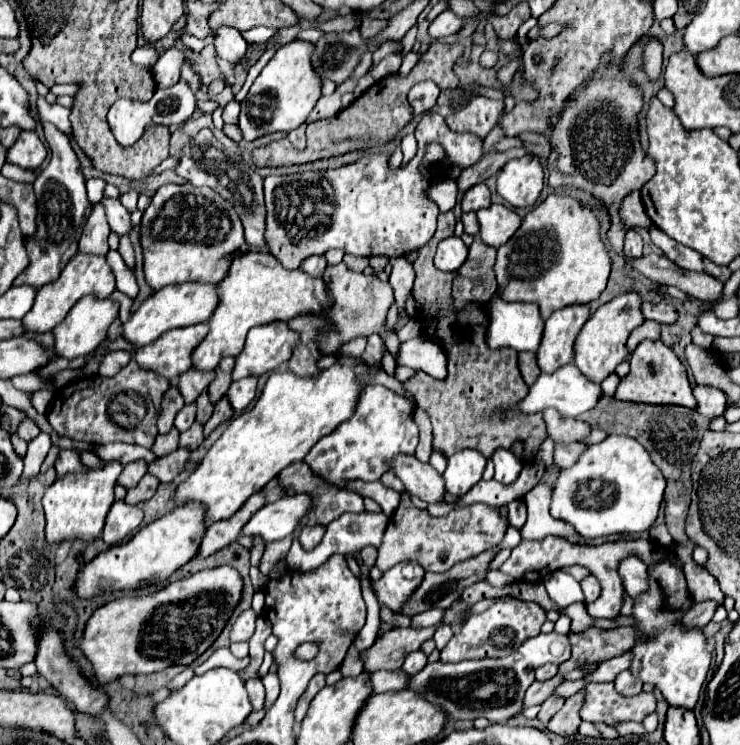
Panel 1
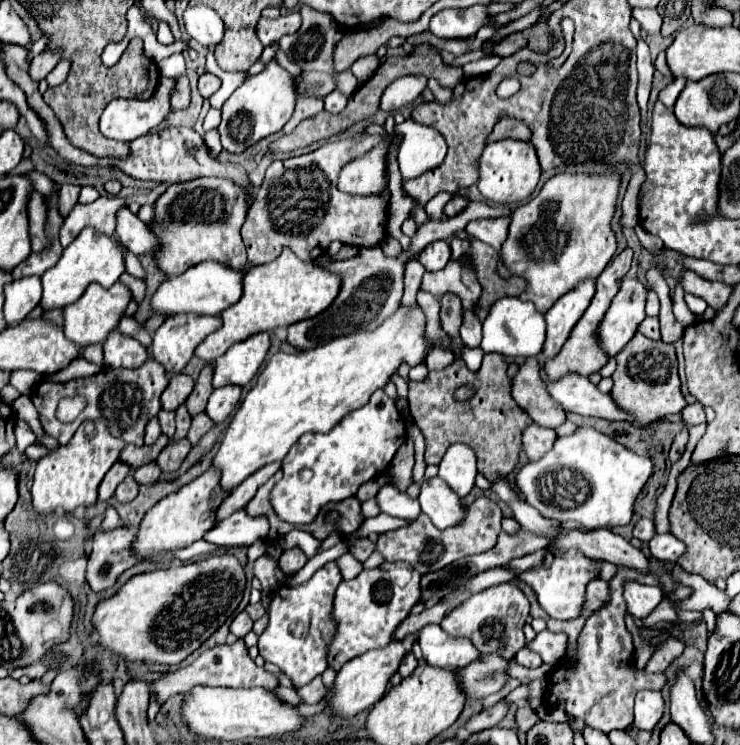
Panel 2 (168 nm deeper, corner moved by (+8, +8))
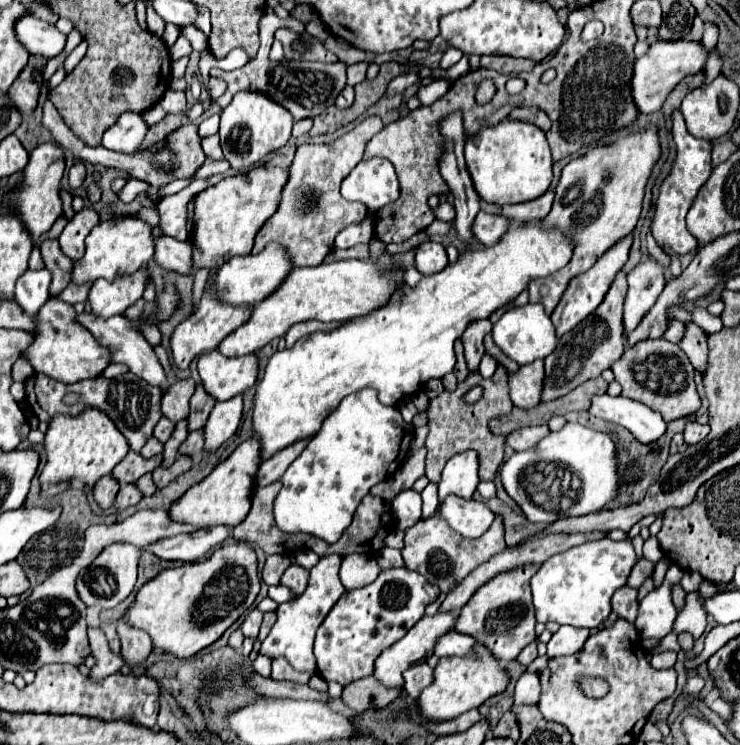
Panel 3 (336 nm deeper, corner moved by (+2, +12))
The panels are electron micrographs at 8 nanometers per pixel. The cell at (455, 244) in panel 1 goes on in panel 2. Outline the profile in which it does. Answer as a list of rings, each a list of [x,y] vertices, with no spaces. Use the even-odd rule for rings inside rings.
[[[444,240],[428,244],[418,256],[418,262],[426,268],[426,272],[442,270],[448,264],[448,260],[450,260],[450,246]]]

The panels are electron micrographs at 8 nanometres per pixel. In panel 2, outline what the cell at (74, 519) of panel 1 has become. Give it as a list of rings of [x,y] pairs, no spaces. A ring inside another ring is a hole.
[[[100,420],[82,422],[66,446],[58,446],[56,450],[50,450],[46,456],[38,460],[36,472],[34,472],[34,484],[32,484],[34,508],[42,514],[50,514],[56,510],[72,512],[78,504],[84,504],[84,506],[96,504],[98,486],[104,474],[118,460],[124,446],[126,444],[122,440],[114,438],[108,432],[104,422]]]

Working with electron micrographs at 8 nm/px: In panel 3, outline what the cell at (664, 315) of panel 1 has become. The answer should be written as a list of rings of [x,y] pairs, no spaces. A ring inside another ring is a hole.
[[[688,322],[686,324],[686,332],[684,332],[684,340],[680,340],[678,346],[686,352],[686,356],[692,362],[692,366],[696,370],[704,372],[704,368],[706,368],[706,356],[708,356],[706,332],[700,326],[696,326],[694,322]]]

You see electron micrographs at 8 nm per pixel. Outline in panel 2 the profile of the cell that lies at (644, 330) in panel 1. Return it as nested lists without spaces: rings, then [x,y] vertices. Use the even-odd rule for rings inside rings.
[[[646,316],[646,318],[642,320],[638,332],[642,332],[644,336],[648,336],[650,340],[660,340],[660,324],[658,324],[658,318]]]

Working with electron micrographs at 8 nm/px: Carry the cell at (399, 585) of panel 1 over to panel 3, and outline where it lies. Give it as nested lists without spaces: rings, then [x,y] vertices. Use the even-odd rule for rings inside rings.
[[[408,568],[382,570],[374,582],[346,590],[316,634],[314,656],[320,676],[338,684],[350,684],[370,676],[380,652],[400,640],[424,616],[424,608],[434,602],[438,594],[440,588]]]

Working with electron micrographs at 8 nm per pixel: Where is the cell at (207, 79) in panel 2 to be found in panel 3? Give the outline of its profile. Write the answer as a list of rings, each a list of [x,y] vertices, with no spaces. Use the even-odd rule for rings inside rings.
[[[210,76],[210,78],[208,78],[208,90],[210,90],[210,96],[216,100],[216,98],[220,98],[220,96],[224,94],[226,84],[224,84],[224,80]]]

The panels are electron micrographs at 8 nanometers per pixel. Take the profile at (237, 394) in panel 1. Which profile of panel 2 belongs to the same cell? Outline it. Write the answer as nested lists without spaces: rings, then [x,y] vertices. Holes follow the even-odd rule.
[[[216,388],[208,400],[208,406],[206,406],[206,414],[208,418],[214,422],[214,424],[220,424],[220,422],[226,422],[230,418],[230,414],[234,412],[234,408],[238,406],[240,402],[240,394],[242,394],[242,388]]]

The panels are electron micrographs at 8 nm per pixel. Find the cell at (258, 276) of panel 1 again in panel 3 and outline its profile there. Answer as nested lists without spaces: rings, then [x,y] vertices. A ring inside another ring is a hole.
[[[340,260],[332,264],[320,264],[312,268],[292,268],[290,276],[272,292],[264,302],[252,308],[252,316],[248,324],[236,328],[236,332],[228,334],[220,344],[218,352],[224,356],[244,356],[250,352],[260,350],[274,338],[280,338],[288,332],[288,328],[296,322],[304,320],[320,320],[320,322],[334,322],[334,320],[350,320],[352,316],[362,316],[374,310],[378,304],[386,304],[388,296],[392,294],[394,286],[386,280],[382,270],[368,260]]]

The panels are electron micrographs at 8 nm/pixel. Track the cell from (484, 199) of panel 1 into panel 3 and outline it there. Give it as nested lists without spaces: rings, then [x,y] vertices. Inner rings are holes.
[[[442,202],[442,204],[436,208],[434,214],[436,214],[436,218],[450,222],[450,220],[454,220],[454,216],[456,216],[456,208],[454,208],[450,202]]]

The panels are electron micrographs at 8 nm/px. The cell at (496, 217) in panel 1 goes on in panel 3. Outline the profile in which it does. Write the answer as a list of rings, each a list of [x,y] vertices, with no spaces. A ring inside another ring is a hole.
[[[478,212],[474,224],[472,224],[472,232],[476,236],[476,240],[480,240],[486,246],[498,244],[500,238],[508,232],[510,220],[504,216],[496,216],[496,214],[488,214],[488,212]]]

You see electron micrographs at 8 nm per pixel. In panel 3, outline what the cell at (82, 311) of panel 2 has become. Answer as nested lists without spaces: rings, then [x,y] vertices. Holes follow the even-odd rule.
[[[140,268],[132,276],[116,278],[114,282],[108,282],[104,278],[96,280],[88,294],[92,314],[100,318],[124,314],[126,308],[130,308],[138,298],[142,298],[148,274],[148,268]]]

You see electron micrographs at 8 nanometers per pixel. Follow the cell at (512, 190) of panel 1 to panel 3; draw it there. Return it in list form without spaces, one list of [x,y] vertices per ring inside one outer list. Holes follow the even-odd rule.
[[[502,120],[498,126],[484,128],[464,146],[466,166],[474,180],[474,188],[486,202],[518,204],[542,196],[552,182],[552,158],[544,132],[526,122]]]

